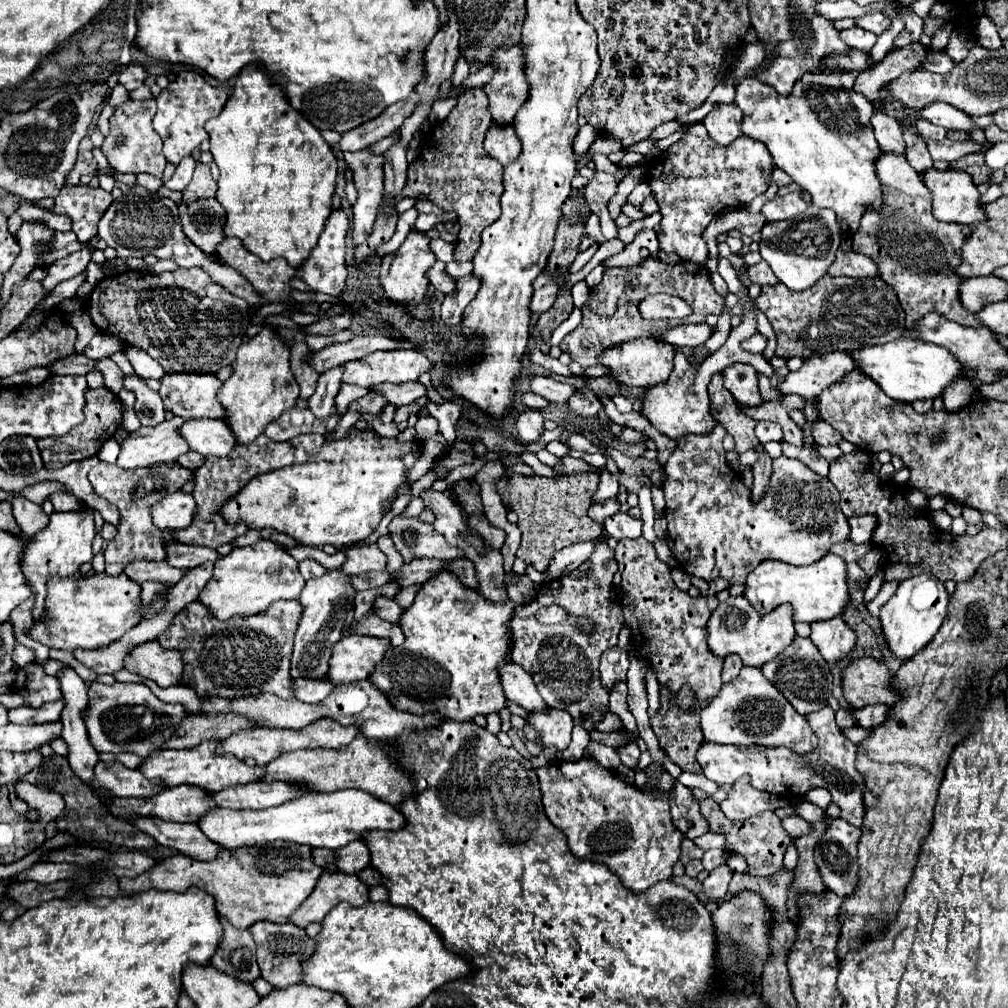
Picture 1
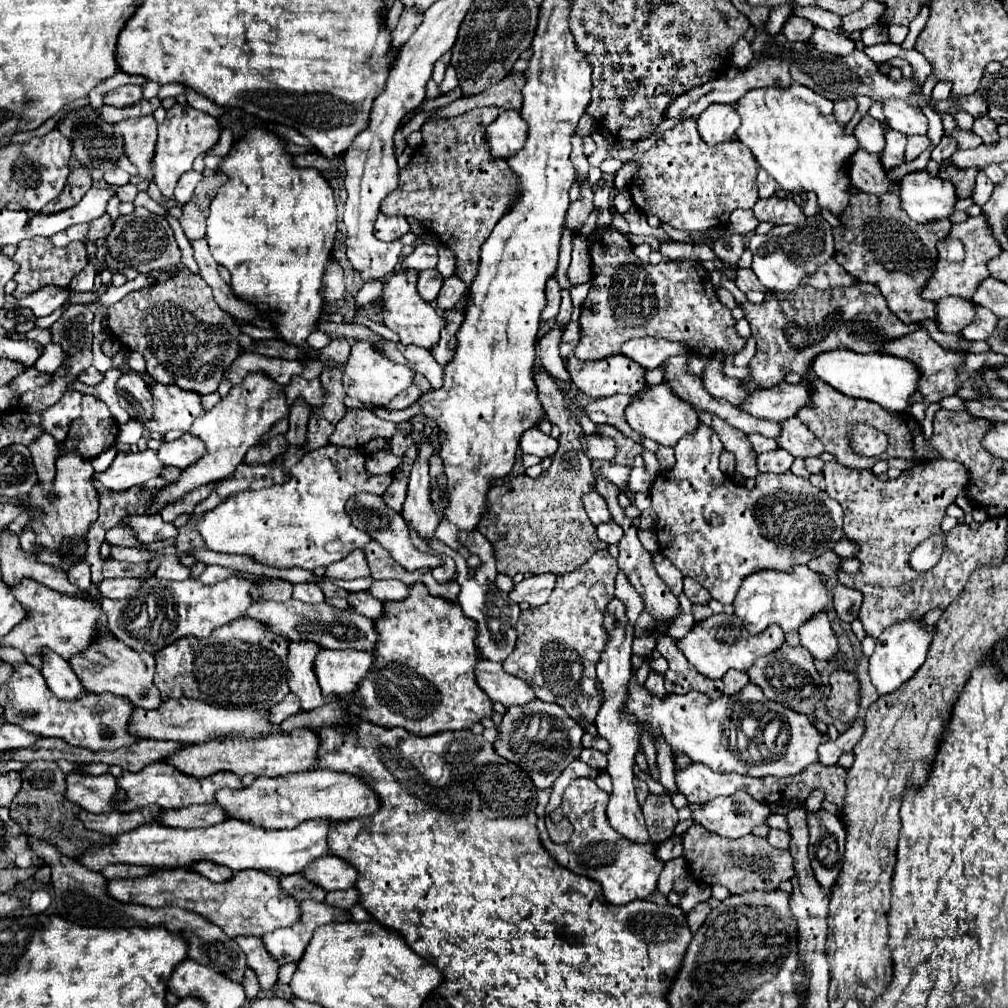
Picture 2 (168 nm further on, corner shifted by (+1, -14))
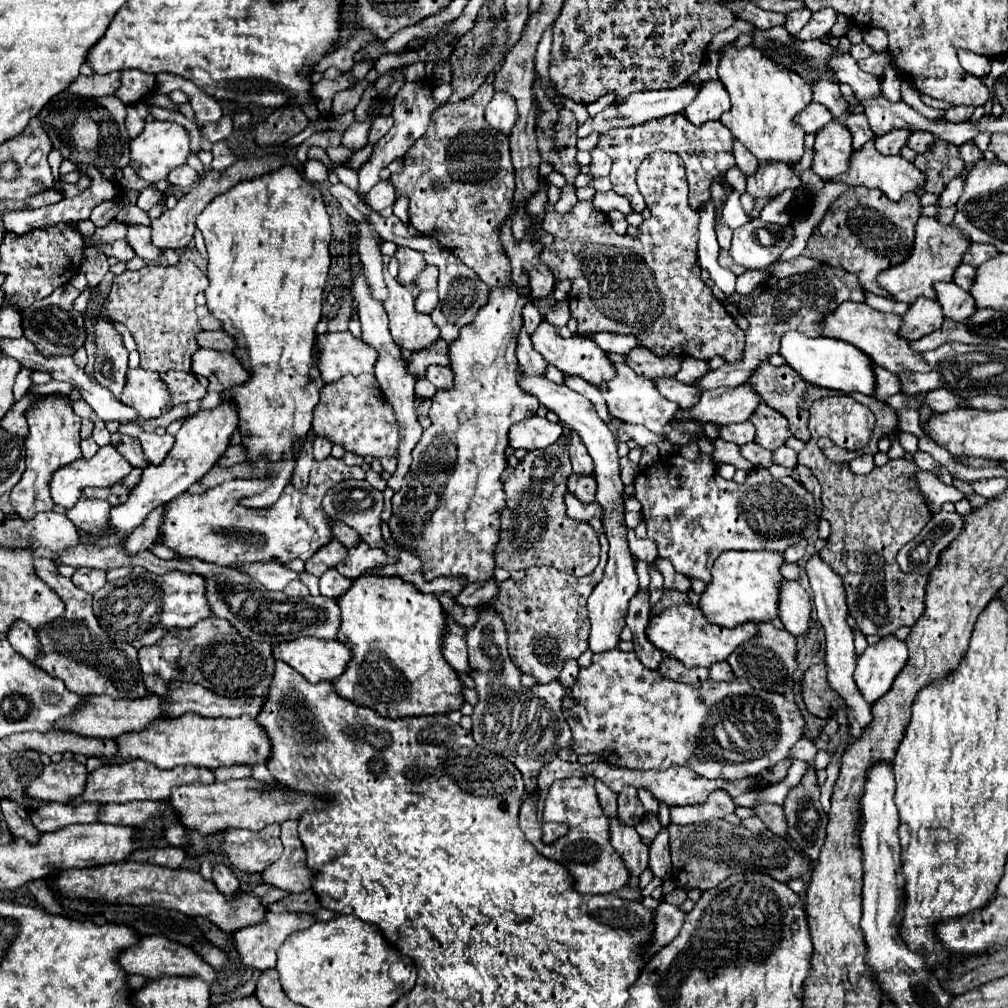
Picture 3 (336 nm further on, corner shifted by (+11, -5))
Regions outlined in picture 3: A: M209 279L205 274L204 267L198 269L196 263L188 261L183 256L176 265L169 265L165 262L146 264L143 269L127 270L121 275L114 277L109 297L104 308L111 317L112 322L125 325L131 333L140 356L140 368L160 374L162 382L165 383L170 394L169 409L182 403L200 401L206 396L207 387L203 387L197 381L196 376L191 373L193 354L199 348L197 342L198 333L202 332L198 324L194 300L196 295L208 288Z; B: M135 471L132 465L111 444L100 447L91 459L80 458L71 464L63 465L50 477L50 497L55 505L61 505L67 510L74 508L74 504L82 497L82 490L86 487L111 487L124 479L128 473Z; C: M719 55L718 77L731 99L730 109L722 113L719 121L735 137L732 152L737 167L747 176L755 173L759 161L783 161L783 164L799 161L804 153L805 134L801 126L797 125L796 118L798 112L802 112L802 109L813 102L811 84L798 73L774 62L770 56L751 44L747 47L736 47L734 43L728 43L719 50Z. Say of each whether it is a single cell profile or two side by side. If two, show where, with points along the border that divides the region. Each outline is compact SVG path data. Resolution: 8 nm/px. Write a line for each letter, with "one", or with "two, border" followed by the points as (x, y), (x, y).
A: two, border (190, 372), (171, 369), (160, 374)
B: one
C: two, border (735, 139), (737, 138), (759, 160)

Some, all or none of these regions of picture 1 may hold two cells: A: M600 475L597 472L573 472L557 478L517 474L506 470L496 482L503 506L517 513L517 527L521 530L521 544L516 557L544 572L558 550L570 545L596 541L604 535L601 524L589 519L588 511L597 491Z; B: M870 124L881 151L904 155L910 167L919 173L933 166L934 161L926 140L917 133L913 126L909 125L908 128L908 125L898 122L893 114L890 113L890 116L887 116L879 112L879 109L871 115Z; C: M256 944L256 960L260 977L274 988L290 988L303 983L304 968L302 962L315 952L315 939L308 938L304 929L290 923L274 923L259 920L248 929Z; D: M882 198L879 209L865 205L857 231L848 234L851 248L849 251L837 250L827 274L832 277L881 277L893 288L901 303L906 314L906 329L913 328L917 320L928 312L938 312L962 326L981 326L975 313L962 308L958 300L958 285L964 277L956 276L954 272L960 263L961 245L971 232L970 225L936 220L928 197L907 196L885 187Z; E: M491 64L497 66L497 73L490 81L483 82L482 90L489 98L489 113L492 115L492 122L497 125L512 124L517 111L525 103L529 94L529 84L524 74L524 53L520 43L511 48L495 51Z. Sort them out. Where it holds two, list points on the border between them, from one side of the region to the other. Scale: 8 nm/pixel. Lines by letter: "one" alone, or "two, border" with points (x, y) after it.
A: one
B: two, border (903, 124), (901, 136), (904, 154)
C: one
D: two, border (850, 248), (855, 252), (866, 255), (876, 266), (878, 276)
E: one

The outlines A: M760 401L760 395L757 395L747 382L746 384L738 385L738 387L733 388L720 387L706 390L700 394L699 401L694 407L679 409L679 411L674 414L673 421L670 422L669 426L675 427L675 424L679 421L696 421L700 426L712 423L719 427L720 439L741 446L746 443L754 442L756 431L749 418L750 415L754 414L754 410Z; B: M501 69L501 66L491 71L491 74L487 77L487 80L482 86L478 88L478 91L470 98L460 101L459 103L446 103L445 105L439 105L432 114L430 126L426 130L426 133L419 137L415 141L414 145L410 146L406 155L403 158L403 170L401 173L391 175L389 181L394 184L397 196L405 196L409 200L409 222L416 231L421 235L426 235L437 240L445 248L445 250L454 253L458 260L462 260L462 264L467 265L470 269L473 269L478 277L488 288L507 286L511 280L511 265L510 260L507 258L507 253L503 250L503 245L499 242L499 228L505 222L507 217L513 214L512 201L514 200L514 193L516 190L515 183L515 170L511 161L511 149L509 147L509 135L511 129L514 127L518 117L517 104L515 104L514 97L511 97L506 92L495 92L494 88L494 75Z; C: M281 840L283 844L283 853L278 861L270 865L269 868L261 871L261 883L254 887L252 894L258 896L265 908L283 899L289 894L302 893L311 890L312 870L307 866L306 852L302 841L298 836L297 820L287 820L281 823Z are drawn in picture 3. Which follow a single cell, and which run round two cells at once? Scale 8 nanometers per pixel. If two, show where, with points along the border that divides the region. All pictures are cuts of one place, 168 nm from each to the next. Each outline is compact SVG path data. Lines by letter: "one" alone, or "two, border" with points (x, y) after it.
A: two, border (749, 420), (724, 424), (719, 428)
B: two, border (495, 92), (485, 107), (484, 117), (492, 127), (508, 136)
C: two, border (261, 883), (265, 882), (281, 888), (288, 894)

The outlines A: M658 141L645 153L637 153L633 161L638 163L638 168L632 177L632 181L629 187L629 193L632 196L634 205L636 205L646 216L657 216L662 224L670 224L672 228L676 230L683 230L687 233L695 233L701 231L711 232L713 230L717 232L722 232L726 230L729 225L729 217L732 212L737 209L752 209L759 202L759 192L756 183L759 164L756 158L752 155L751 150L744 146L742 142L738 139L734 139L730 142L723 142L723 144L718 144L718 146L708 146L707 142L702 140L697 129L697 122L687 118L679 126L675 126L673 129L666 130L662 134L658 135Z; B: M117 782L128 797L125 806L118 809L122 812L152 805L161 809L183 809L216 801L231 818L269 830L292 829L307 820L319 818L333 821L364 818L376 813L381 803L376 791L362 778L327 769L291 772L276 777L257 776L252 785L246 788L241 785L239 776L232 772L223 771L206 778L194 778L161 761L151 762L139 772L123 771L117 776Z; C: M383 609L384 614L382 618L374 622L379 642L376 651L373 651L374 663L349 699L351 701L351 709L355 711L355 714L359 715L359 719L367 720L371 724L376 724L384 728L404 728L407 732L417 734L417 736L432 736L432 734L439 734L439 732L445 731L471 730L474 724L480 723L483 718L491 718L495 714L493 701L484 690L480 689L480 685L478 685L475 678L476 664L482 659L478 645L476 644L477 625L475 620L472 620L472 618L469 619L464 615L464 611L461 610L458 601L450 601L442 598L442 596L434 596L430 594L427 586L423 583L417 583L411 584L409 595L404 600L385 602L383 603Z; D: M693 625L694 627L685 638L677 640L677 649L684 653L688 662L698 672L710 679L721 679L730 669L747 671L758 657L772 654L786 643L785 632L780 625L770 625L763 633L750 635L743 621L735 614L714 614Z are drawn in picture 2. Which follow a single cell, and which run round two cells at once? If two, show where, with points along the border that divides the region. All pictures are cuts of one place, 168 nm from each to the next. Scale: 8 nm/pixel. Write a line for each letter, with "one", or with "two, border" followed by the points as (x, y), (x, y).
A: one
B: two, border (241, 786), (237, 788), (222, 787), (215, 793), (215, 800)
C: one
D: one

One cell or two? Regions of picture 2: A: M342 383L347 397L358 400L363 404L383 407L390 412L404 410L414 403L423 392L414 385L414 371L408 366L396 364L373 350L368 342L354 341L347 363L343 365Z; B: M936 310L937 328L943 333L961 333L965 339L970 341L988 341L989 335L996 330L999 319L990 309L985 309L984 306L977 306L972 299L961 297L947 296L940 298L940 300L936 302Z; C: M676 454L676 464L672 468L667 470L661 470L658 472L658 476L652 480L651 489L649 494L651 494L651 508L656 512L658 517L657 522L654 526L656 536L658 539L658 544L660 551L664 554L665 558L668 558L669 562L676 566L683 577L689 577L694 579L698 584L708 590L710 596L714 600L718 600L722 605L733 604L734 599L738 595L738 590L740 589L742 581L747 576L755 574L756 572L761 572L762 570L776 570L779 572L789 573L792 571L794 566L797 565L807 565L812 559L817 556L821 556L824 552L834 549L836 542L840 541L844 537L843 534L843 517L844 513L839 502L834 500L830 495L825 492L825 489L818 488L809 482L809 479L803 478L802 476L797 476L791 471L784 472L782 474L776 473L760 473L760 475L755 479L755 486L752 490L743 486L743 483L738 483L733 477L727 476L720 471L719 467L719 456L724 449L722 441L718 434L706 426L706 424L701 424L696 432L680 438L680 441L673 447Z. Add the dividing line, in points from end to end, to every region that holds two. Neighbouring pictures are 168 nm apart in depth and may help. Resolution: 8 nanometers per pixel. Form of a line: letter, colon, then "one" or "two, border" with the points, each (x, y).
A: two, border (413, 385), (400, 391), (382, 406)
B: two, border (977, 306), (972, 321), (961, 332)
C: one

